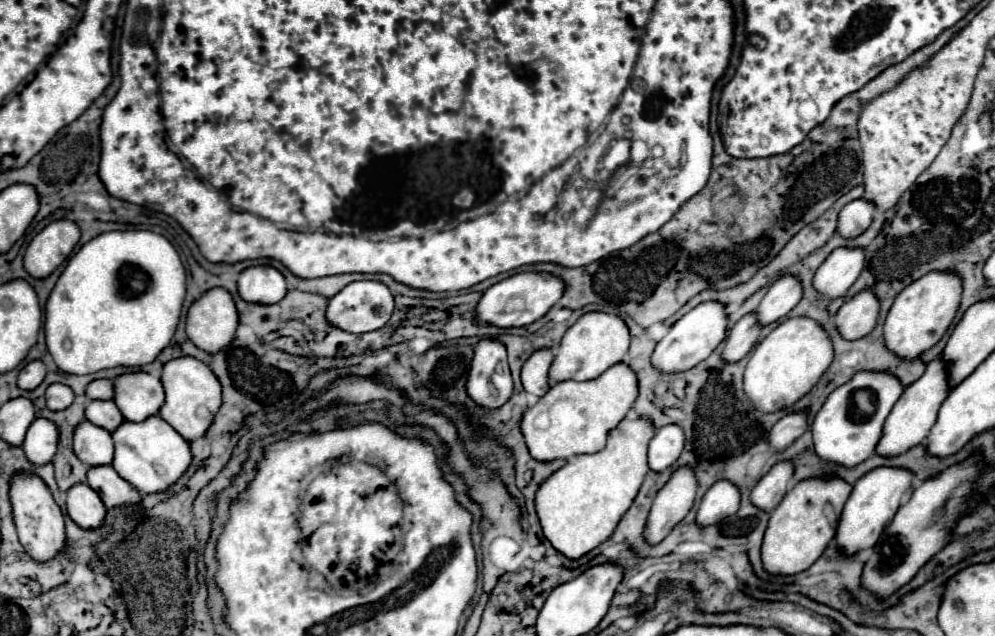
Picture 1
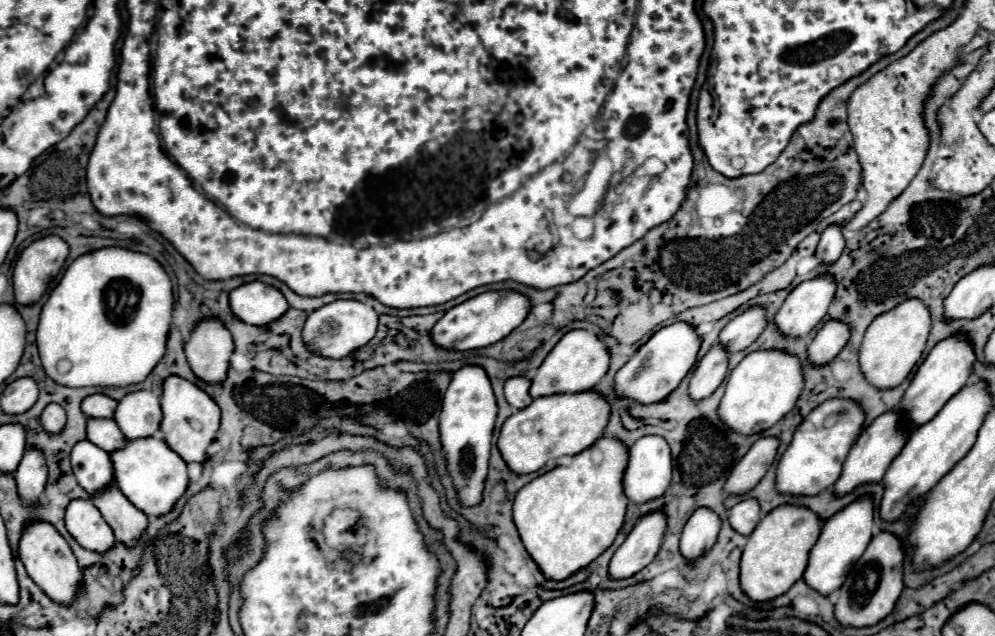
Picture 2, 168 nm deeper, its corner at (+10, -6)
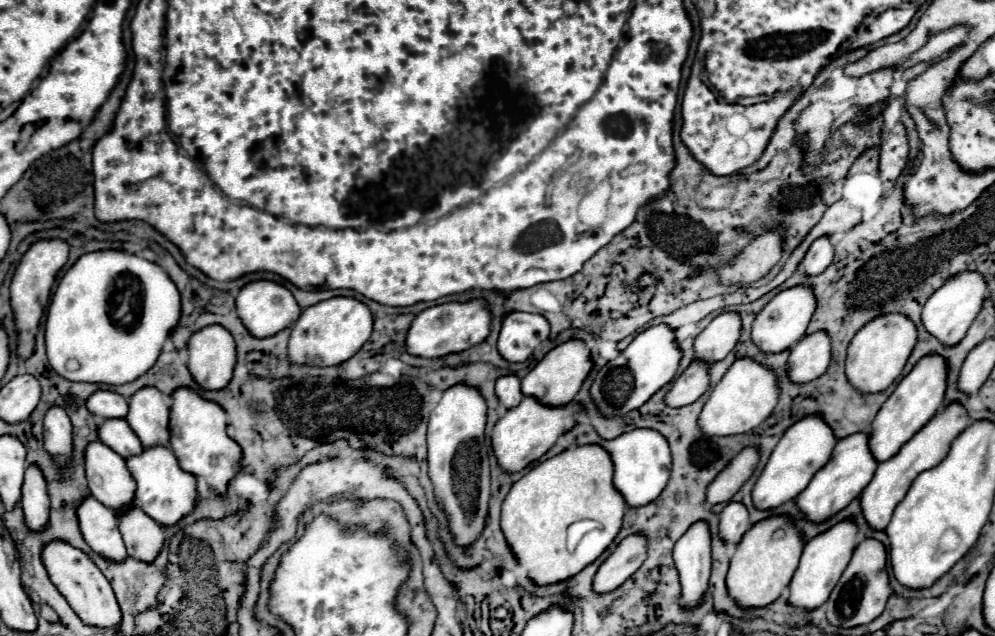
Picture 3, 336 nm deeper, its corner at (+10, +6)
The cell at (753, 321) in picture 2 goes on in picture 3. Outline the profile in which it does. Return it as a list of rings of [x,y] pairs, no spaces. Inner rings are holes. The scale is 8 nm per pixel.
[[[720,314],[694,340],[694,360],[702,360],[706,364],[724,360],[726,354],[736,346],[740,330],[742,322],[738,314]]]

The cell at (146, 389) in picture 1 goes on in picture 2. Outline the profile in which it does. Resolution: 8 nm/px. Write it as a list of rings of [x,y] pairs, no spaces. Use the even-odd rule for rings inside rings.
[[[150,390],[126,394],[116,406],[114,420],[128,440],[152,436],[160,428],[162,420],[158,394]]]

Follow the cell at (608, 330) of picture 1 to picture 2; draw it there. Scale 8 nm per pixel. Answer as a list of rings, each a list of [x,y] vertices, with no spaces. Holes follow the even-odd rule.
[[[584,328],[570,330],[560,338],[560,342],[552,348],[552,352],[546,356],[546,360],[538,368],[530,386],[530,396],[538,398],[538,396],[550,396],[558,392],[590,390],[608,372],[608,366],[610,366],[610,350],[592,330],[584,330]]]

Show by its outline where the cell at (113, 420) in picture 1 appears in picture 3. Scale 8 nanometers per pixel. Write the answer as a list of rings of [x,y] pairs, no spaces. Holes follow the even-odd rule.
[[[104,420],[98,428],[98,438],[108,448],[112,448],[116,454],[120,454],[124,460],[130,456],[136,456],[144,450],[138,436],[132,432],[126,420]]]

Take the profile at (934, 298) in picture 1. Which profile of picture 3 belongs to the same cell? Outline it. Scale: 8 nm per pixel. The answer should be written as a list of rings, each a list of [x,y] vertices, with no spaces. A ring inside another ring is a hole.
[[[886,314],[856,332],[846,356],[848,382],[862,394],[886,390],[902,372],[912,348],[916,344],[916,326],[904,314]]]

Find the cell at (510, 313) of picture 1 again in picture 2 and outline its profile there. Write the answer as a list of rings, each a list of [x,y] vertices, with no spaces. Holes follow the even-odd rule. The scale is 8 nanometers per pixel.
[[[492,290],[478,294],[454,308],[450,308],[432,328],[432,340],[434,344],[450,350],[472,350],[482,348],[488,344],[494,344],[502,338],[506,338],[512,330],[516,330],[530,314],[532,304],[530,300],[516,292],[516,290]]]

